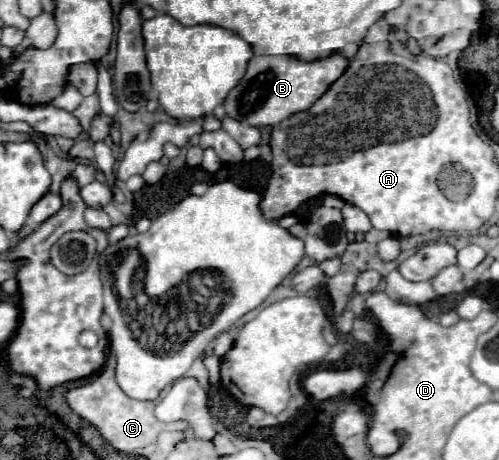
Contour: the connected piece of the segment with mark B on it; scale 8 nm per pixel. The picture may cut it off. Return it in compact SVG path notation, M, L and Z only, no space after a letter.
M337 52L323 60L303 62L295 56L253 56L243 80L229 92L225 110L231 118L249 126L277 126L285 118L309 110L329 86L347 70L349 60Z

